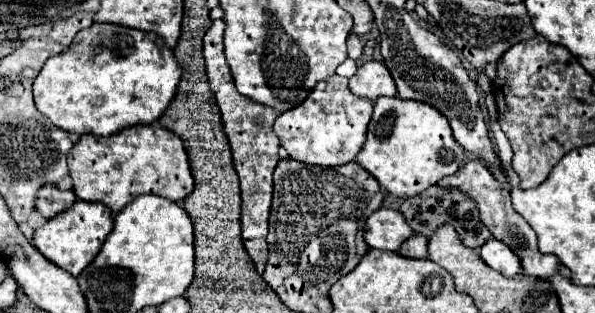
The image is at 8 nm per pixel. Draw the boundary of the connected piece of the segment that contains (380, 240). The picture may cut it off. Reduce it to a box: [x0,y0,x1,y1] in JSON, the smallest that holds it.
[364,209,412,251]

